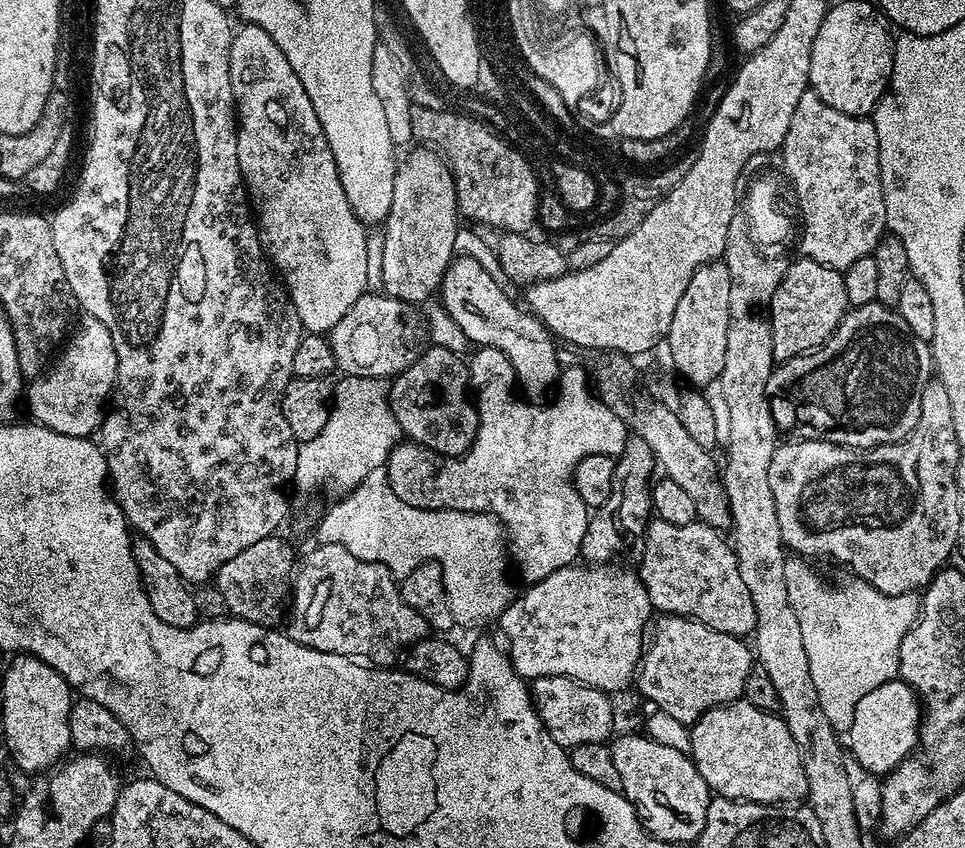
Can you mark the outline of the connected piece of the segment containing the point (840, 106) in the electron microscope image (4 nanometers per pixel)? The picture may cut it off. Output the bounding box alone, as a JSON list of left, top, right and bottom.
[808,4,894,117]

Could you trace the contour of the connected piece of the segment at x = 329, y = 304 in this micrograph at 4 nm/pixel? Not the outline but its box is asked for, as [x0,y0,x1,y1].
[230,23,370,334]

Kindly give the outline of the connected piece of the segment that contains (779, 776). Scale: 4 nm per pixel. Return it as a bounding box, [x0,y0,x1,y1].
[690,698,807,806]

